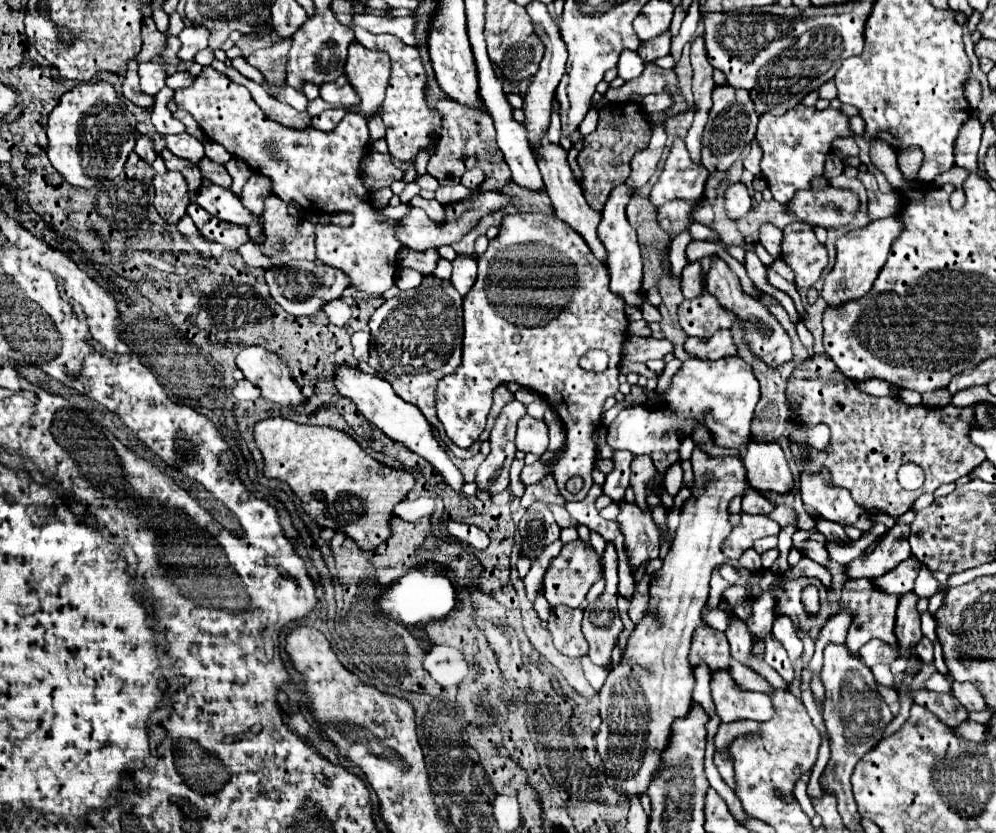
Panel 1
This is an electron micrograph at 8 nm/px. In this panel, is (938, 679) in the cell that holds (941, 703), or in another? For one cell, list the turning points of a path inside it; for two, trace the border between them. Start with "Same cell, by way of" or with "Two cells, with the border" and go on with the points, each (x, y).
Two cells, with the border (926, 689), (945, 694), (952, 694)

